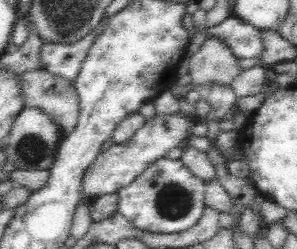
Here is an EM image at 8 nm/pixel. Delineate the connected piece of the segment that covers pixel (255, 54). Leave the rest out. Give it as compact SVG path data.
M230 16L217 27L209 28L209 36L223 40L233 55L239 59L262 58L265 51L261 30Z

